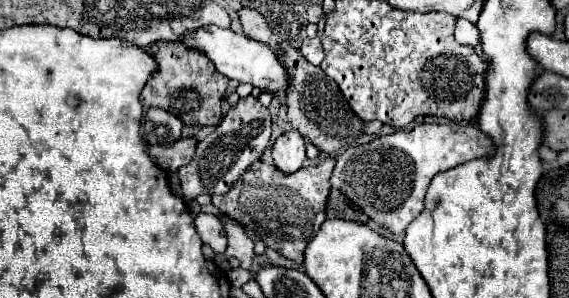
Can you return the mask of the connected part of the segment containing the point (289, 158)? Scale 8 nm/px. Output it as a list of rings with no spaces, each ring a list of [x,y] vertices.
[[[299,131],[283,133],[275,139],[271,147],[271,155],[275,161],[275,167],[283,173],[299,171],[305,163],[305,139]]]

